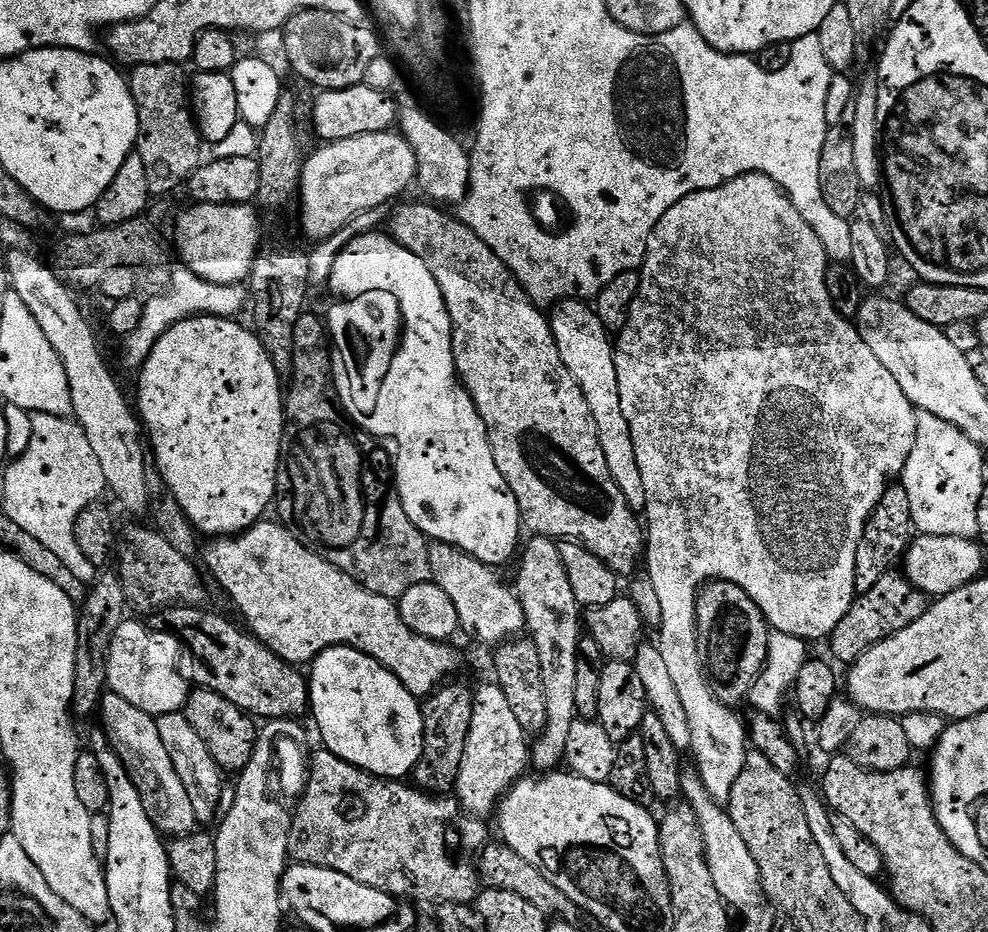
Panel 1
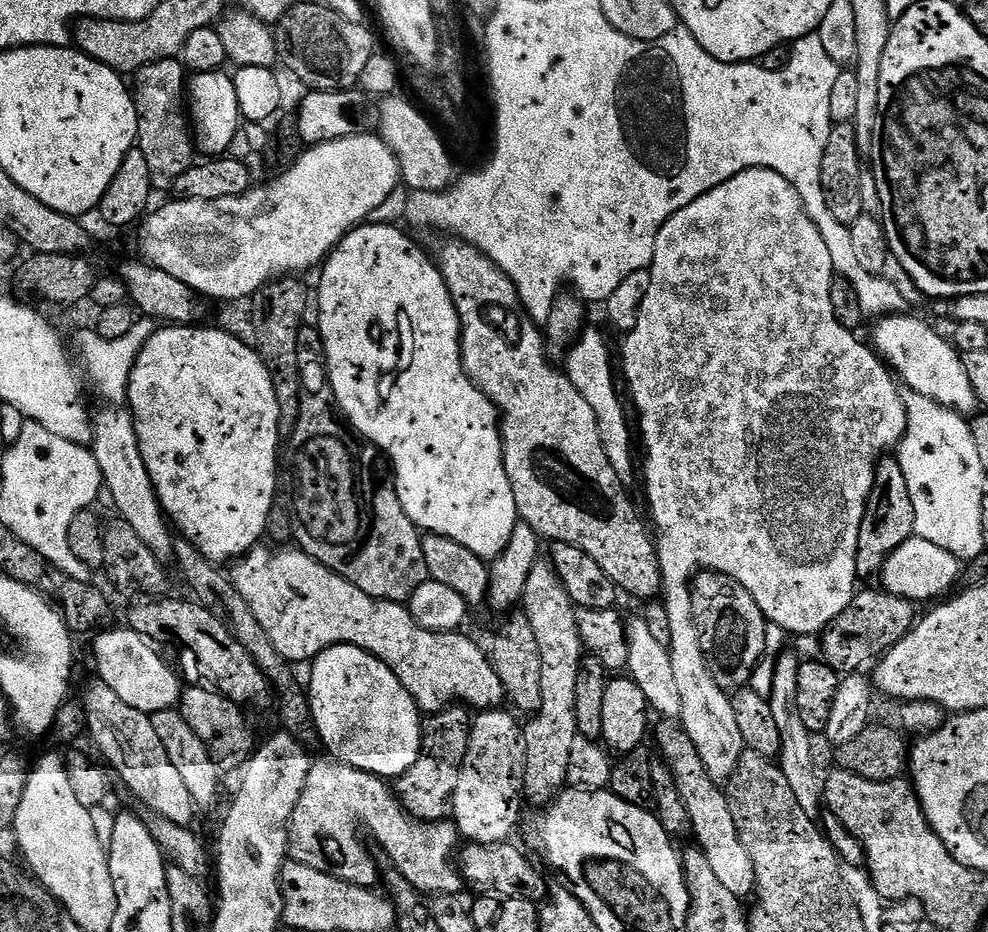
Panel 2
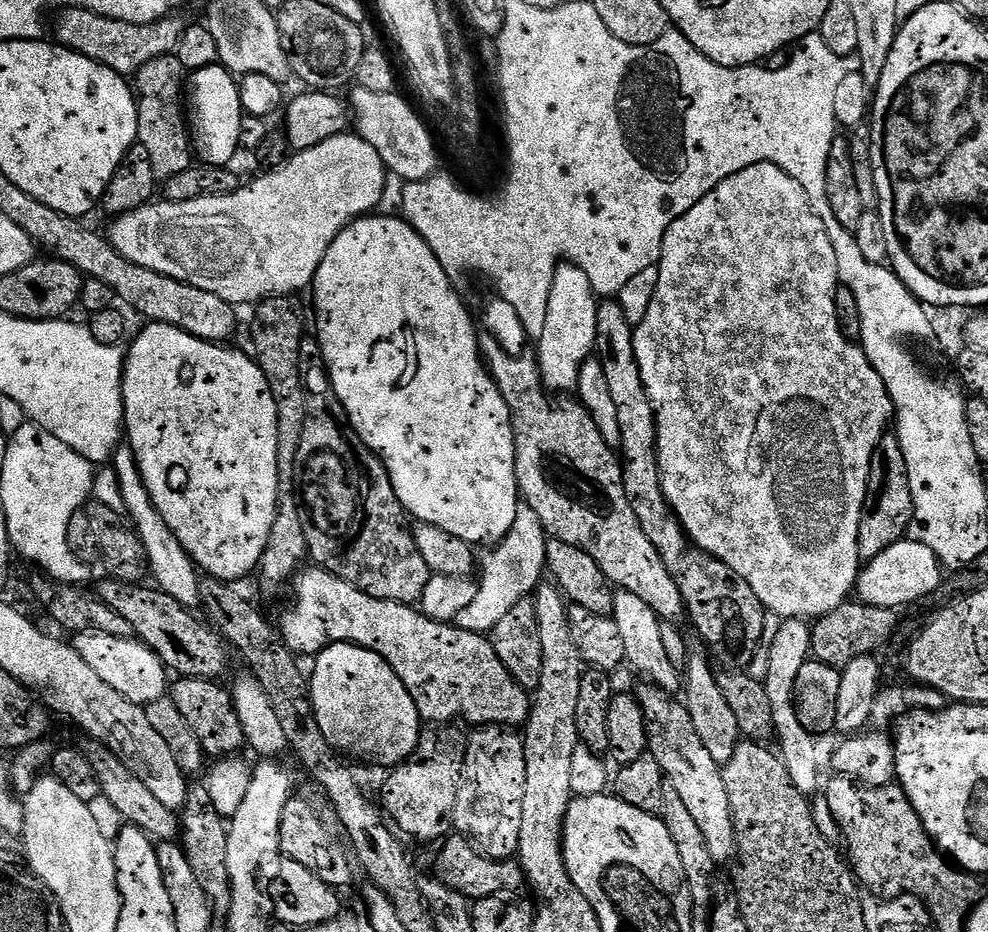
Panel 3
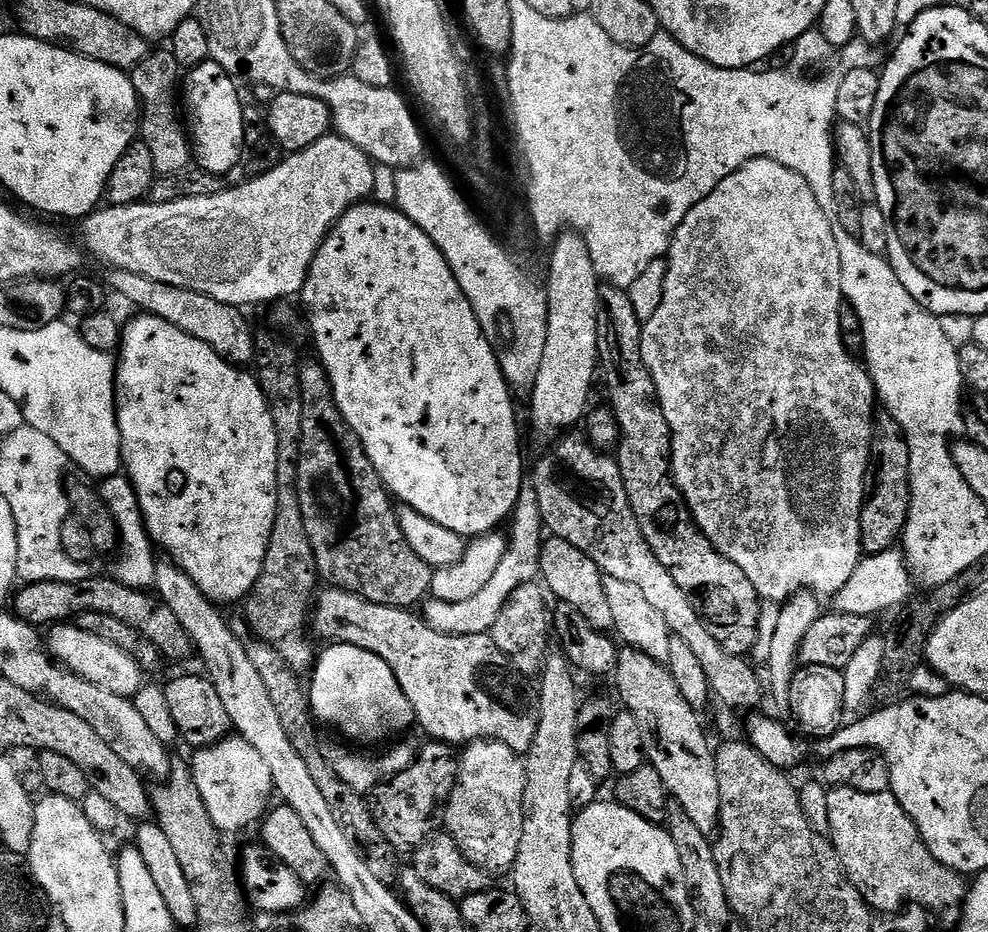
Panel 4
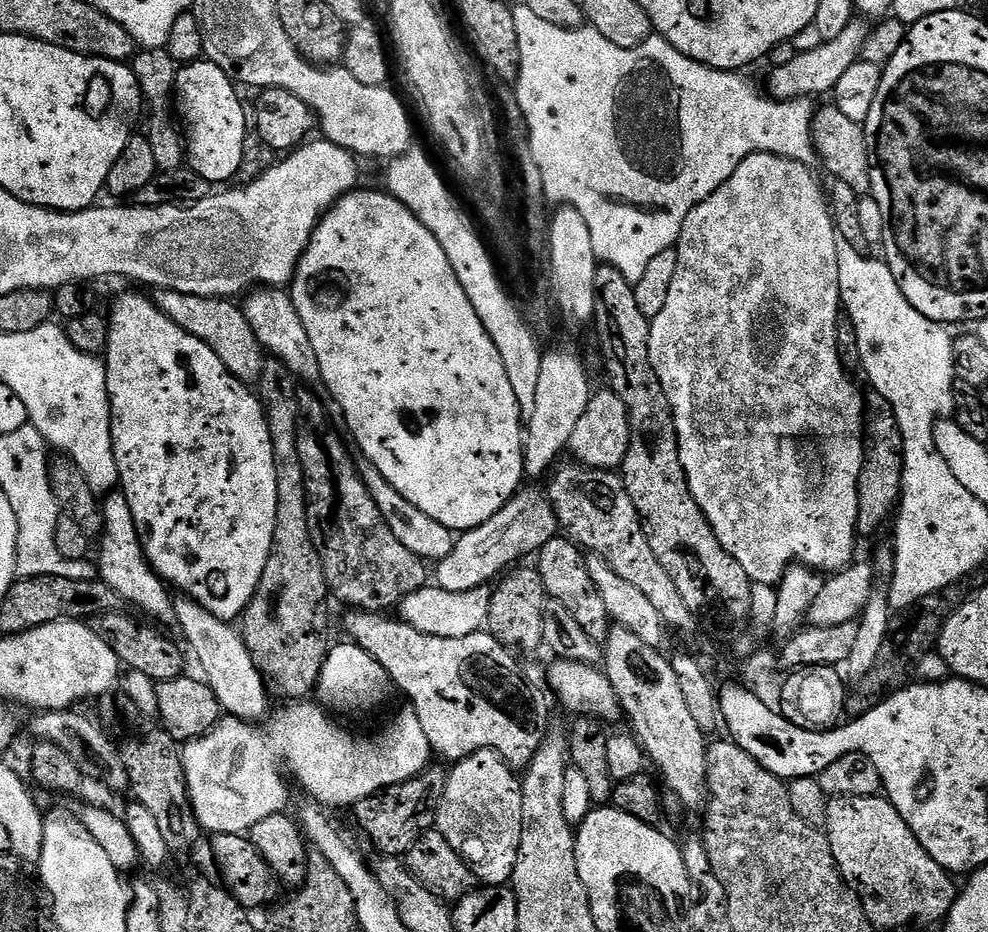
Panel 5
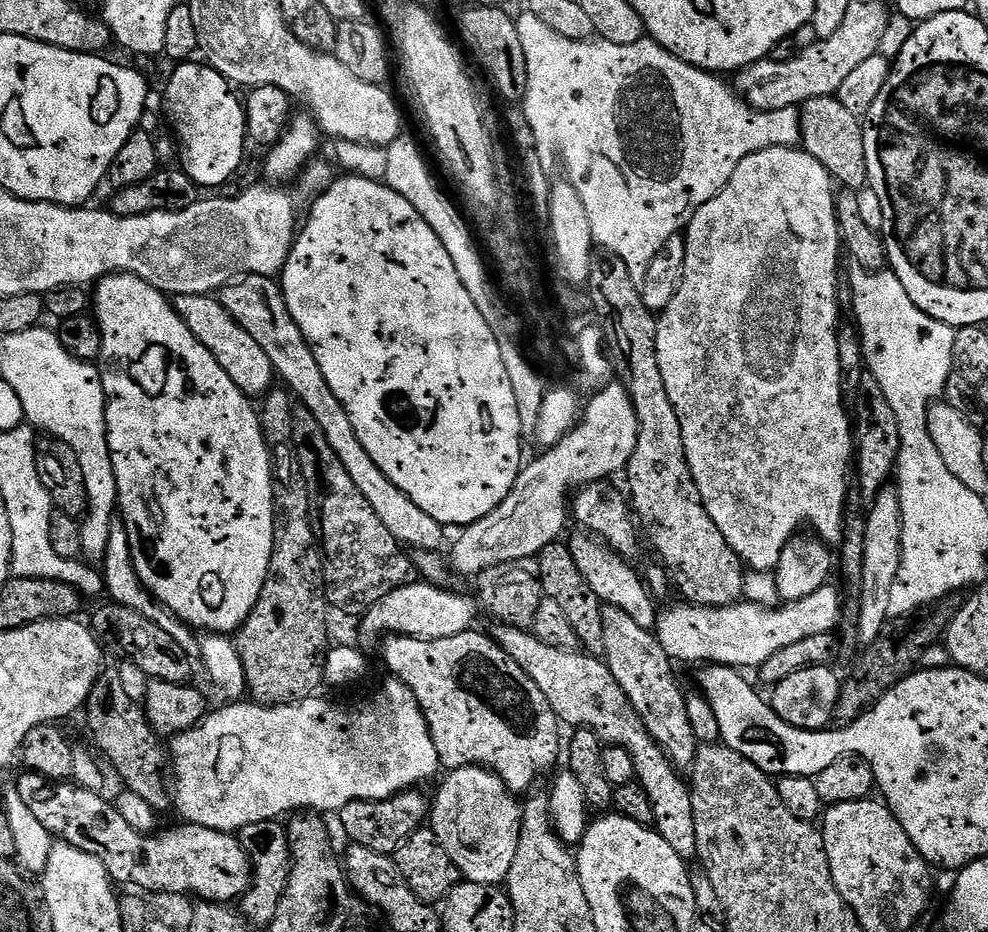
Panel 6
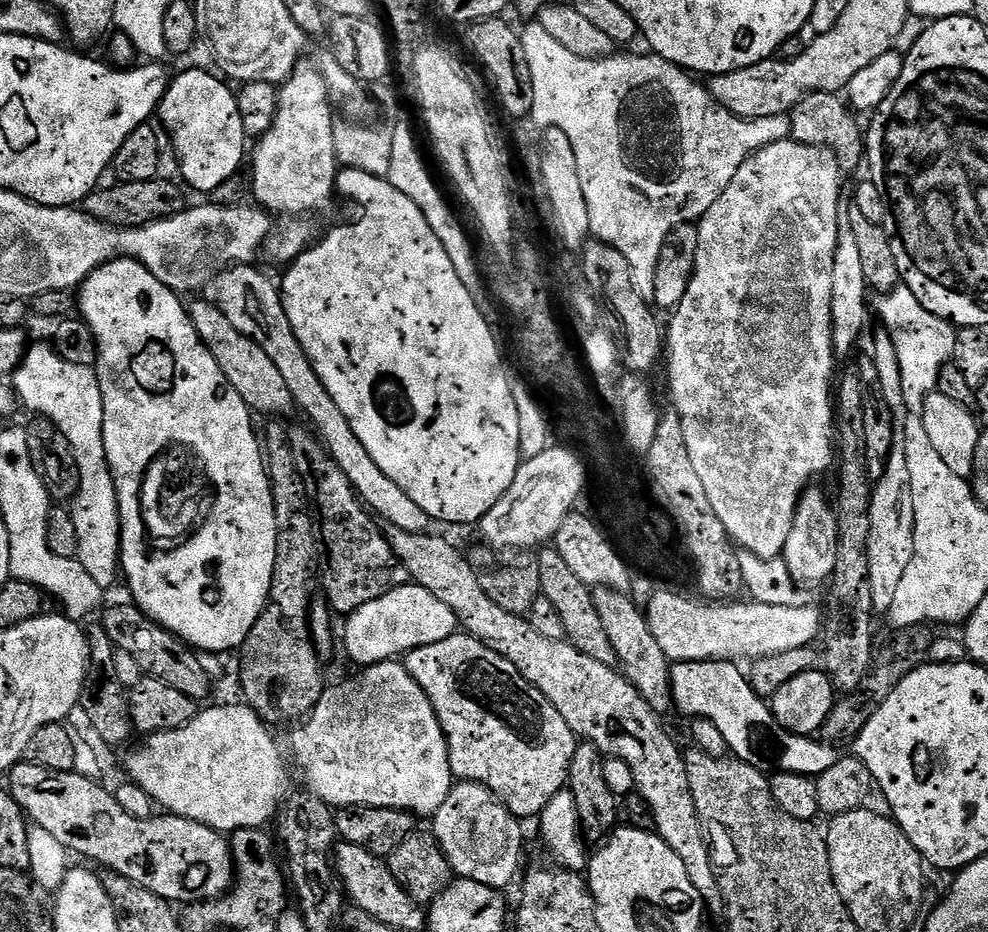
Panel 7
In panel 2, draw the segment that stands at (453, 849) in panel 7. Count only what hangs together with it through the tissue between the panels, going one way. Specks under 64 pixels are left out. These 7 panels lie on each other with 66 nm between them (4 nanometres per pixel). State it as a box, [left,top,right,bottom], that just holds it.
[451,710,526,844]

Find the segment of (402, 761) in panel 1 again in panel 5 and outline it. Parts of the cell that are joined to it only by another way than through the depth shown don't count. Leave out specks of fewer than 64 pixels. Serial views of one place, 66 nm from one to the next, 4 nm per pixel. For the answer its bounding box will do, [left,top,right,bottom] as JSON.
[318,642,394,716]

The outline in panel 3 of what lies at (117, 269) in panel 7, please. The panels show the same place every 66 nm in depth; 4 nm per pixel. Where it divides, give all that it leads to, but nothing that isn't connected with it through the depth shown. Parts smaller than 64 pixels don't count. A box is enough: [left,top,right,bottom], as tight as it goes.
[122,322,278,582]

